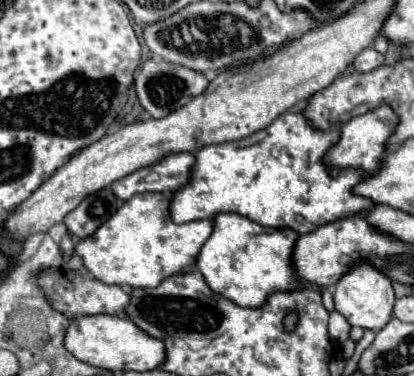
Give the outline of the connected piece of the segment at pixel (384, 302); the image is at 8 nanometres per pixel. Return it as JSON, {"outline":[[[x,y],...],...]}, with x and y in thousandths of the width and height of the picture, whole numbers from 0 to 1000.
{"outline":[[[886,697],[862,702],[843,729],[833,729],[833,739],[824,739],[814,750],[804,798],[809,798],[809,824],[824,840],[833,840],[833,851],[848,867],[867,867],[877,878],[915,883],[949,846],[949,809],[954,809],[949,761],[944,761],[940,739],[930,739],[920,723],[901,718],[901,707],[891,707]]]}

